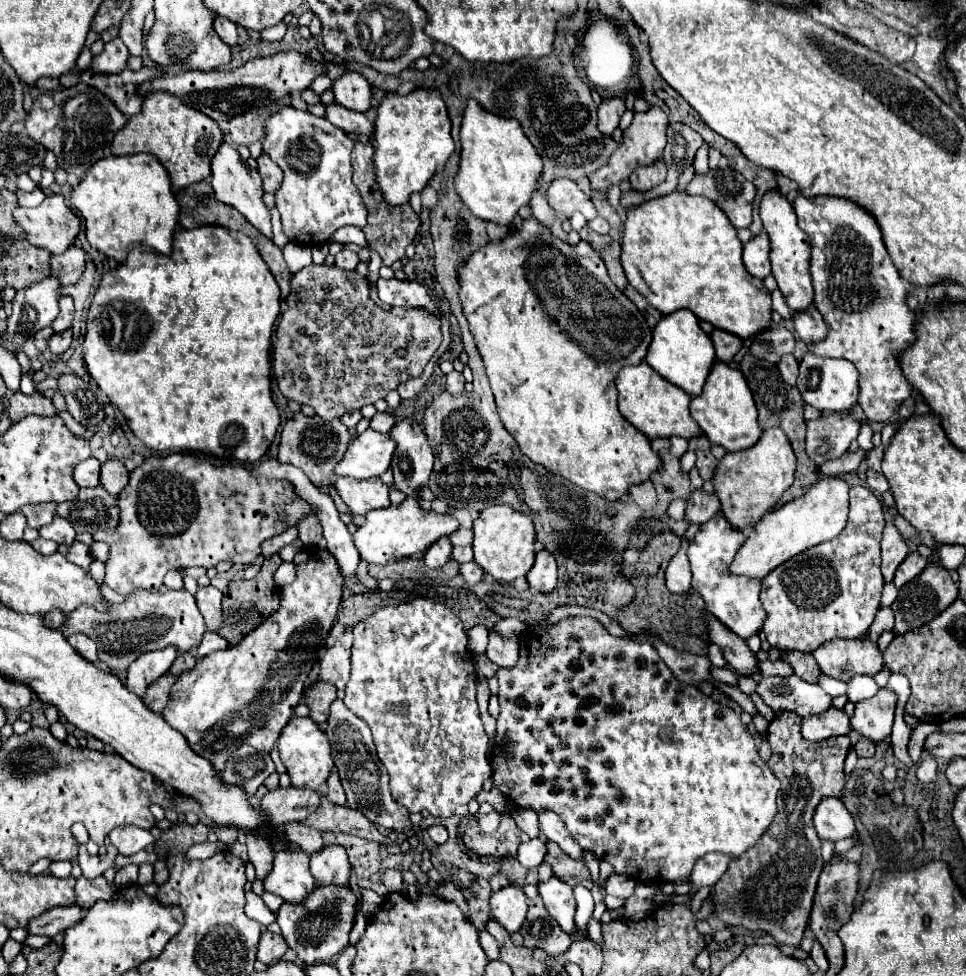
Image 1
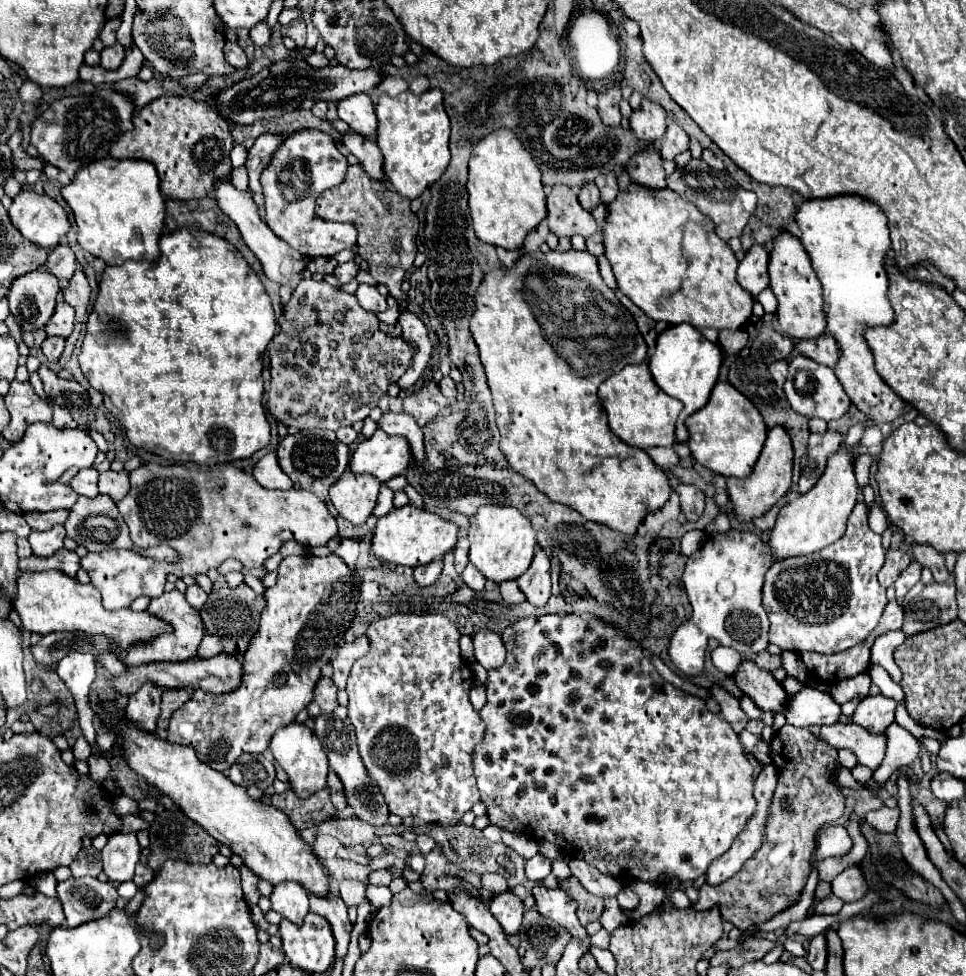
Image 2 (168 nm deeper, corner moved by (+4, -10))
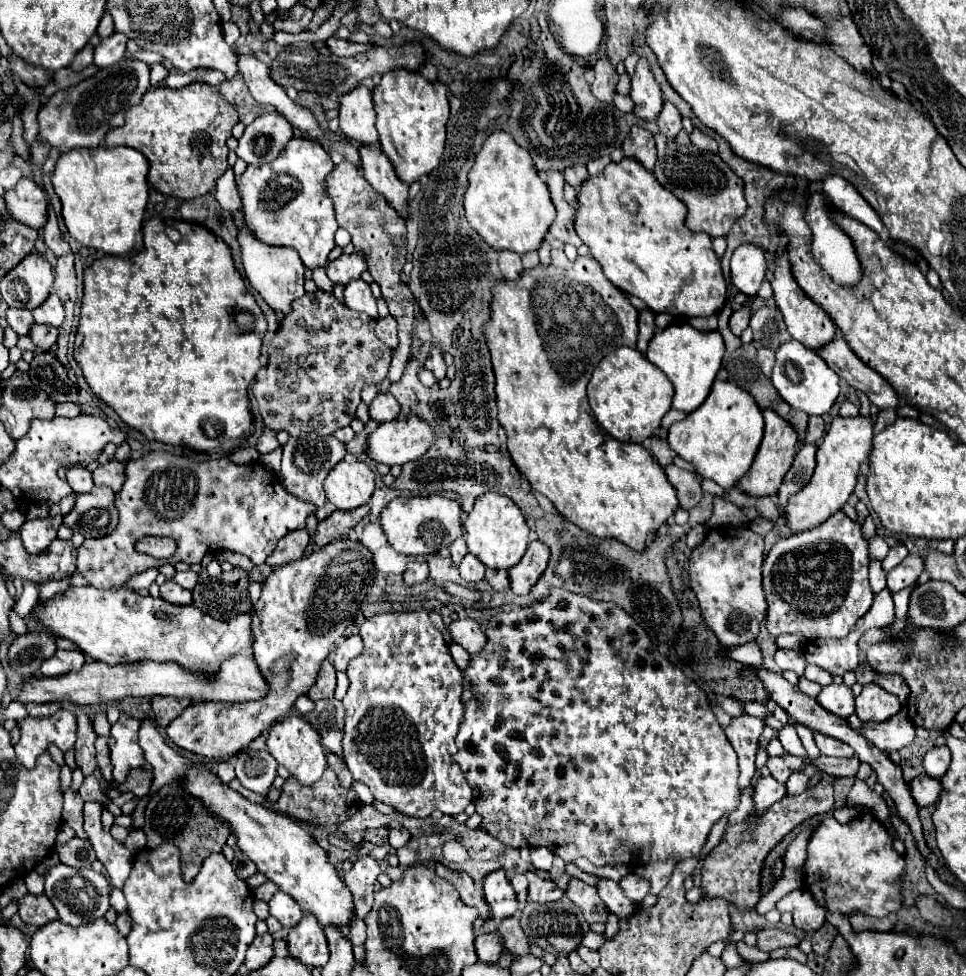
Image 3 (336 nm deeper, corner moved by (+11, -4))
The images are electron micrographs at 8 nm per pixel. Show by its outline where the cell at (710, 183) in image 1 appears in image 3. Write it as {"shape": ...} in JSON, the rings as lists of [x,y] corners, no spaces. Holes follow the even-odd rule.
{"shape":[[[671,142],[667,144],[665,154],[657,158],[653,174],[661,186],[671,190],[681,202],[685,202],[689,210],[685,224],[695,232],[707,232],[711,238],[727,236],[733,222],[747,210],[743,180],[735,176],[717,154],[701,152],[695,146],[679,146],[677,142]]]}

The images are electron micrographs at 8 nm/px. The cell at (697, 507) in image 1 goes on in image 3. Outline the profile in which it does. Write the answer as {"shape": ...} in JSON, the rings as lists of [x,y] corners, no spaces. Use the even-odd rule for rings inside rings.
{"shape":[[[669,464],[669,466],[665,466],[665,474],[667,474],[669,482],[673,484],[673,488],[677,490],[679,506],[683,510],[689,510],[699,504],[703,490],[701,490],[701,480],[693,472],[687,472],[675,464]]]}

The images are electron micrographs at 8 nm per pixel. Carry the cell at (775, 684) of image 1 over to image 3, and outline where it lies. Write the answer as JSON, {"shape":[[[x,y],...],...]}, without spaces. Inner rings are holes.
{"shape":[[[829,684],[825,686],[817,698],[819,706],[827,708],[827,712],[835,714],[835,716],[841,716],[841,718],[847,718],[849,714],[855,712],[855,698],[851,694],[851,690],[845,686],[845,684]]]}

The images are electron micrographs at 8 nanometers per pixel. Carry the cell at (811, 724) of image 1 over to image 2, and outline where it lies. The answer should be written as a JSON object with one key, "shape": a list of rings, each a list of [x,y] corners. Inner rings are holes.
{"shape":[[[832,724],[822,726],[818,736],[826,740],[832,748],[848,748],[856,754],[858,764],[868,766],[870,770],[876,770],[880,762],[884,760],[886,752],[886,734],[872,734],[866,728],[858,724]]]}

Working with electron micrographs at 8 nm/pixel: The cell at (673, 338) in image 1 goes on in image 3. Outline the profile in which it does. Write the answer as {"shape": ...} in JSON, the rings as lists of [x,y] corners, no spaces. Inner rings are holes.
{"shape":[[[671,324],[665,330],[659,330],[651,338],[645,356],[671,380],[675,388],[673,408],[689,414],[697,410],[707,398],[715,374],[721,368],[723,352],[725,352],[725,344],[717,332],[701,332],[691,324]]]}

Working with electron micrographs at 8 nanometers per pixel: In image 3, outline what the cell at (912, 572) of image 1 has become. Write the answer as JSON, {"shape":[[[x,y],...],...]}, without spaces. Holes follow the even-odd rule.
{"shape":[[[909,554],[899,566],[895,566],[887,574],[887,588],[895,594],[907,586],[913,586],[921,572],[923,572],[923,558],[917,554]]]}

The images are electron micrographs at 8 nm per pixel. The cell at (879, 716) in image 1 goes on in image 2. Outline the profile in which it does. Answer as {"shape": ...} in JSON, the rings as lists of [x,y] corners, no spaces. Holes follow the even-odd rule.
{"shape":[[[876,694],[876,696],[866,696],[858,704],[852,720],[862,728],[878,734],[884,732],[894,722],[894,712],[896,712],[896,700]]]}

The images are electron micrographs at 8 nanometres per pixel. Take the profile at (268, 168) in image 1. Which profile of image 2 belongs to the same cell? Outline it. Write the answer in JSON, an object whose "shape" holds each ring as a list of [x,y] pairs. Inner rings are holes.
{"shape":[[[260,134],[254,146],[248,150],[248,160],[246,160],[246,170],[250,176],[250,190],[260,192],[260,174],[262,170],[270,164],[270,158],[278,146],[282,146],[284,136],[280,134]]]}

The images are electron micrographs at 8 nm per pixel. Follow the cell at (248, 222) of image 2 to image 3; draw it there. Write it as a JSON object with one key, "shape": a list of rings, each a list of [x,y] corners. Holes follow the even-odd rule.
{"shape":[[[245,220],[241,222],[241,226],[237,226],[237,234],[239,234],[239,246],[241,246],[241,260],[243,260],[243,268],[247,274],[247,280],[251,282],[251,286],[263,296],[263,300],[275,308],[281,310],[283,314],[291,312],[291,302],[299,296],[303,296],[303,272],[305,266],[301,262],[299,252],[295,252],[295,248],[285,248],[285,246],[271,246],[265,244],[261,240],[255,238],[255,234],[251,234],[251,228],[245,224]]]}

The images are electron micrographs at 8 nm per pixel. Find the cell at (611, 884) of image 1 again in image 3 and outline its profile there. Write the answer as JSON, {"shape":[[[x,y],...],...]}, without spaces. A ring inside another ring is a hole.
{"shape":[[[627,874],[625,878],[619,880],[619,886],[623,890],[623,894],[635,902],[643,900],[647,894],[649,894],[649,882],[635,876],[635,874]]]}

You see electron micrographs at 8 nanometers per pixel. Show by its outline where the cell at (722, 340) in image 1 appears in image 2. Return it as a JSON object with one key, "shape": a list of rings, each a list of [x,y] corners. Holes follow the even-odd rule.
{"shape":[[[744,328],[734,330],[734,332],[732,330],[722,330],[720,338],[718,338],[718,344],[720,344],[722,352],[736,354],[736,352],[740,352],[748,344],[748,332]]]}

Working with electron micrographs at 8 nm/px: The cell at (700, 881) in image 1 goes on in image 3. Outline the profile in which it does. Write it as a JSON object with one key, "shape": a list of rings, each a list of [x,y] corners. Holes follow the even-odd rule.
{"shape":[[[761,776],[753,786],[753,812],[743,820],[747,826],[759,826],[761,816],[771,808],[773,802],[779,802],[785,796],[785,784],[779,784],[773,776]]]}

